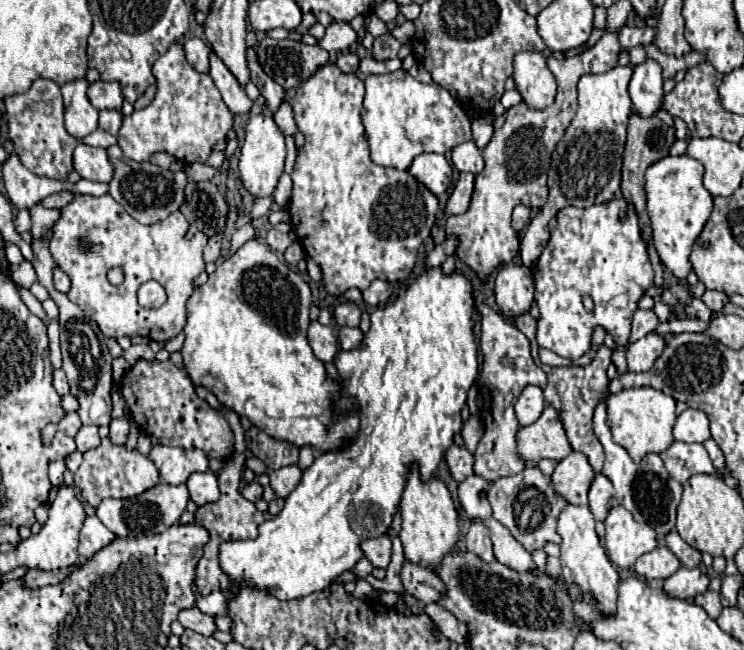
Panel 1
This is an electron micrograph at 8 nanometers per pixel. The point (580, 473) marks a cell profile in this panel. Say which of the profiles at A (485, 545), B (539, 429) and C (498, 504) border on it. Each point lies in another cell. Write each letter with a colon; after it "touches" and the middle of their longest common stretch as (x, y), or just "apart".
A: apart
B: touches (565, 456)
C: touches (557, 491)

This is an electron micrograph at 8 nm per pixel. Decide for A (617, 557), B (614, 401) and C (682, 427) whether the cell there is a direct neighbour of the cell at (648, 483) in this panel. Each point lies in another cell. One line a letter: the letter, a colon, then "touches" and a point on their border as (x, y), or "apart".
A: touches (640, 521)
B: touches (622, 445)
C: apart

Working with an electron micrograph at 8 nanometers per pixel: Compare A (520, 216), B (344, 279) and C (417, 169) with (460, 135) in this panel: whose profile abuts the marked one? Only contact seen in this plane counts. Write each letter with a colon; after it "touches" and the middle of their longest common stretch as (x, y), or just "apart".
A: apart
B: touches (367, 140)
C: touches (424, 153)

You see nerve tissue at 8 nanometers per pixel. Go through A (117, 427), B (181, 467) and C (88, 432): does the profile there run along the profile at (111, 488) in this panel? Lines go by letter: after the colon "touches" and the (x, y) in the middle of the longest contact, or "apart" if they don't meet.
A: touches (115, 443)
B: touches (155, 467)
C: touches (94, 447)

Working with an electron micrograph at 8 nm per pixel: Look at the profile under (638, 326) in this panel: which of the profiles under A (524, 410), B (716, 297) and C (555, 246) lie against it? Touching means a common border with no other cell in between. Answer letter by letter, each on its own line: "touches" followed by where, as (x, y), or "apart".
A: apart
B: apart
C: touches (630, 325)

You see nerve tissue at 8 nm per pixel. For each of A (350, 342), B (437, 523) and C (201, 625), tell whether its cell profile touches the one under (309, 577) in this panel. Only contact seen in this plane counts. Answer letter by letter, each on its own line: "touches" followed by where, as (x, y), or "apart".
A: touches (354, 347)
B: touches (405, 479)
C: touches (204, 613)

